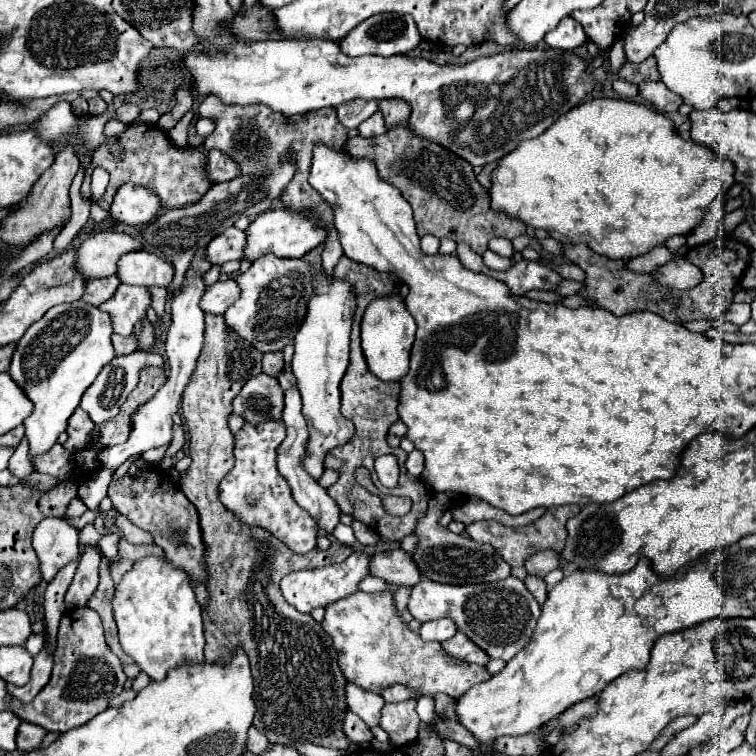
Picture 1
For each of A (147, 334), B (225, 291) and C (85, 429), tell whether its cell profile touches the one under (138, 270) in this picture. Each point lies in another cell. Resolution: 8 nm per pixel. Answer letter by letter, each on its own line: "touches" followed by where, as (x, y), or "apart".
A: apart
B: apart
C: apart

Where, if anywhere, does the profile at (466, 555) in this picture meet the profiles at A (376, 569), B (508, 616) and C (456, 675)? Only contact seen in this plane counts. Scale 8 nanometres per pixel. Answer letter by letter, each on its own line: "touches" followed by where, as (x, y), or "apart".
A: touches (416, 565)
B: touches (465, 583)
C: apart

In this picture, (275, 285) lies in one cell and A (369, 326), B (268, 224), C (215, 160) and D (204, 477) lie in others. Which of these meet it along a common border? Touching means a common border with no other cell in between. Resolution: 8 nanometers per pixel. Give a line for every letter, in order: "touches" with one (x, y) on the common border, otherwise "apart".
A: apart
B: touches (276, 256)
C: apart
D: touches (240, 336)

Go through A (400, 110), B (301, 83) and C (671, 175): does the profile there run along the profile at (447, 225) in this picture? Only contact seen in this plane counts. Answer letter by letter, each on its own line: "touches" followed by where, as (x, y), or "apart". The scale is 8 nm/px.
A: touches (394, 126)
B: touches (439, 146)
C: touches (503, 212)

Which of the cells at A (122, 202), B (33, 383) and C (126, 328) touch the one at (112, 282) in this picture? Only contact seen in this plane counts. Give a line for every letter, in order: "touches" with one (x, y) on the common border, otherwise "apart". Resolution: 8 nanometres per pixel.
A: apart
B: touches (88, 303)
C: touches (110, 296)

